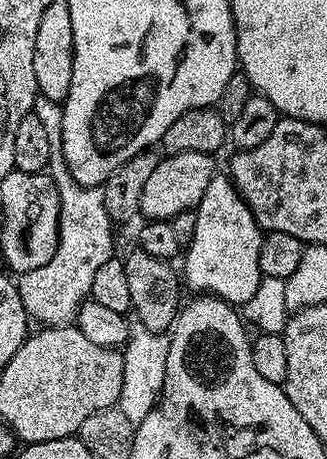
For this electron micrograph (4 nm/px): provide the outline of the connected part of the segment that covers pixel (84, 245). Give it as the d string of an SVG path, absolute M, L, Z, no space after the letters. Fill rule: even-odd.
M36 97L32 112L44 124L49 144L50 163L47 172L58 189L59 197L59 231L58 247L53 258L43 267L18 274L16 285L22 306L30 320L51 328L70 324L80 305L90 296L93 278L102 264L114 258L113 222L105 211L104 193L100 186L86 186L77 183L65 163L64 113L58 101Z

